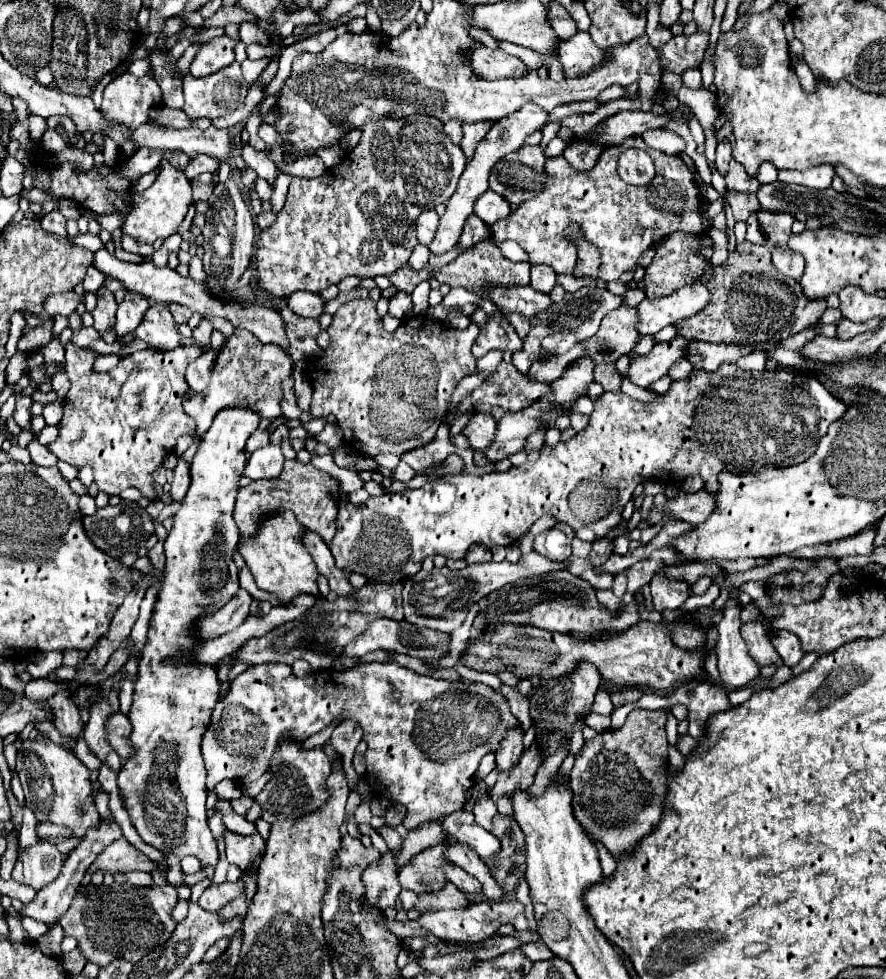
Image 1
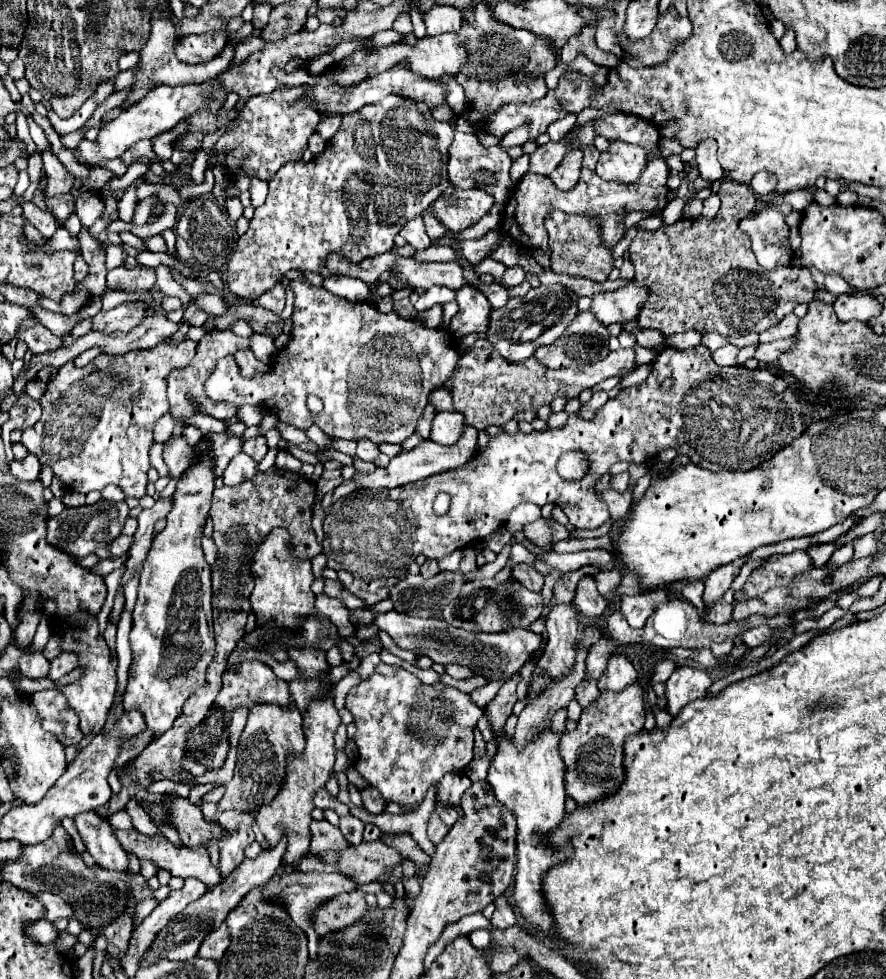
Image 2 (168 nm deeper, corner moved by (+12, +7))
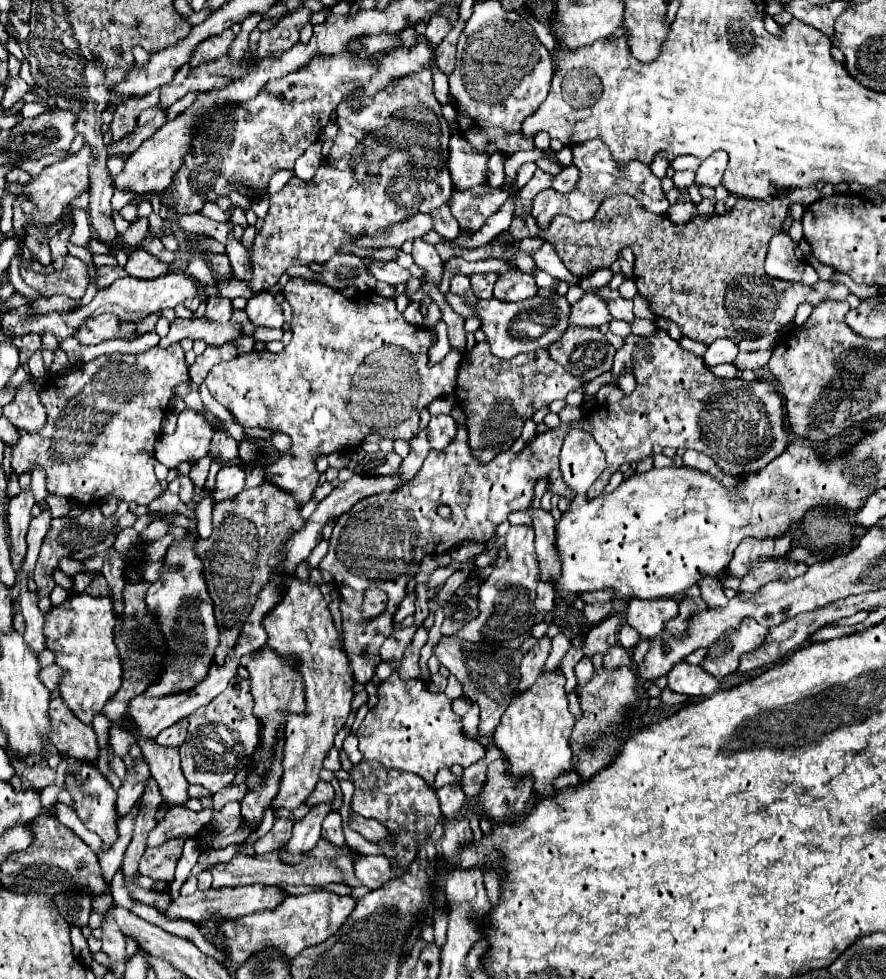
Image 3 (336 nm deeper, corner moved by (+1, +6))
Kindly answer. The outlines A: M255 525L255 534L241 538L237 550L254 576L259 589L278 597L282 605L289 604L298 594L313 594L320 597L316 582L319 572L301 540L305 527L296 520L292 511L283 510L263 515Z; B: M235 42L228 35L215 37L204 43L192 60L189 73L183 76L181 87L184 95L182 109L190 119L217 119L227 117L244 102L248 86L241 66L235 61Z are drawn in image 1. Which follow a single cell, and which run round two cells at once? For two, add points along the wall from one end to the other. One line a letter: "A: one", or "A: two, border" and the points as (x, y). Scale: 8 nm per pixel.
A: one
B: two, border (234, 61), (205, 76), (197, 77), (189, 73)

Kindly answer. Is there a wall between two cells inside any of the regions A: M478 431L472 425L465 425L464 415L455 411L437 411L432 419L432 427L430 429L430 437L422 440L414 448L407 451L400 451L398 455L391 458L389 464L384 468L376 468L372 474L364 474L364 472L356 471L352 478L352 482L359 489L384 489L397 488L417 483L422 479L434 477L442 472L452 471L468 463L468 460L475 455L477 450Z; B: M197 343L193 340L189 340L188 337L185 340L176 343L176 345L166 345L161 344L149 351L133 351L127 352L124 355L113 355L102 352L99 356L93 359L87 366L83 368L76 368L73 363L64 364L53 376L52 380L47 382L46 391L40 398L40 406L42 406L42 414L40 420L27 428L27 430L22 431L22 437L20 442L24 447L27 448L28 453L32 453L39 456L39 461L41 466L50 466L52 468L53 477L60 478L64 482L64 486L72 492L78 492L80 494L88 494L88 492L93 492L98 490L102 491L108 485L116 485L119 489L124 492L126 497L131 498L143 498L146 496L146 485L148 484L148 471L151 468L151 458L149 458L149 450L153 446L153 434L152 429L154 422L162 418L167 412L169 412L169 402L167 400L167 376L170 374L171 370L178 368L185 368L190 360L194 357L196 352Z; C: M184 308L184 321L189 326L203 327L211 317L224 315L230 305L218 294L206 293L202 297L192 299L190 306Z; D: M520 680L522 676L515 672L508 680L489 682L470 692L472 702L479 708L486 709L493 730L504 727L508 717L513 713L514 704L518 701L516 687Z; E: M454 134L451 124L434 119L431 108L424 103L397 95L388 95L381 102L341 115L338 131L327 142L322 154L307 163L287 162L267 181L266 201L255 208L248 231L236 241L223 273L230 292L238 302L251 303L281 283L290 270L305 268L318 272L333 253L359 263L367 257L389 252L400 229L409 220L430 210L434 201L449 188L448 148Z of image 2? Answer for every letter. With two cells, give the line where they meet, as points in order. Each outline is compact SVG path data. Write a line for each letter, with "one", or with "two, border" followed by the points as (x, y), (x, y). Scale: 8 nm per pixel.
A: two, border (465, 425), (459, 437), (449, 445), (441, 445), (431, 438), (429, 439)
B: one
C: two, border (190, 306), (194, 305), (204, 310), (210, 317)
D: two, border (506, 680), (495, 694), (485, 708)
E: one

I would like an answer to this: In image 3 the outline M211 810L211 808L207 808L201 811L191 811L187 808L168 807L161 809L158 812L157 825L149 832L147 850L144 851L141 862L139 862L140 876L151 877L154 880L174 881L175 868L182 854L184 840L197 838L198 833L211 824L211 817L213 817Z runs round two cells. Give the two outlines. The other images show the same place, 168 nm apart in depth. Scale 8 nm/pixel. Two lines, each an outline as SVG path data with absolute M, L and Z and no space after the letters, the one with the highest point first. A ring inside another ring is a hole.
M165 807L158 812L157 825L149 832L147 844L158 847L173 838L197 838L198 833L211 824L213 811L211 808L191 811L187 808Z
M173 838L158 847L147 846L139 862L140 876L151 877L154 880L174 881L175 868L182 854L183 843L184 839Z

